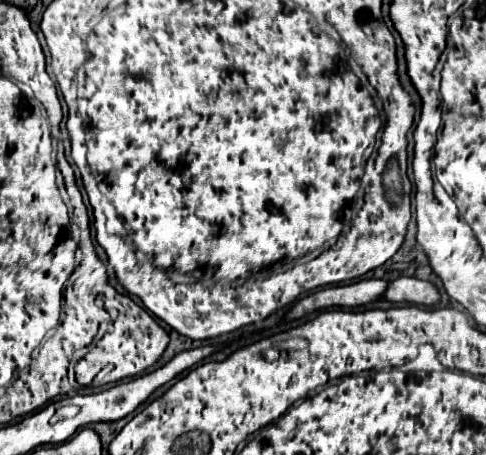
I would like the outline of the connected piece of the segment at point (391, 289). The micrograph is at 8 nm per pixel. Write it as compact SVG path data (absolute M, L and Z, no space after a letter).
M397 278L389 282L381 298L389 302L409 302L419 306L431 306L439 300L439 292L431 282L423 282L417 278Z

